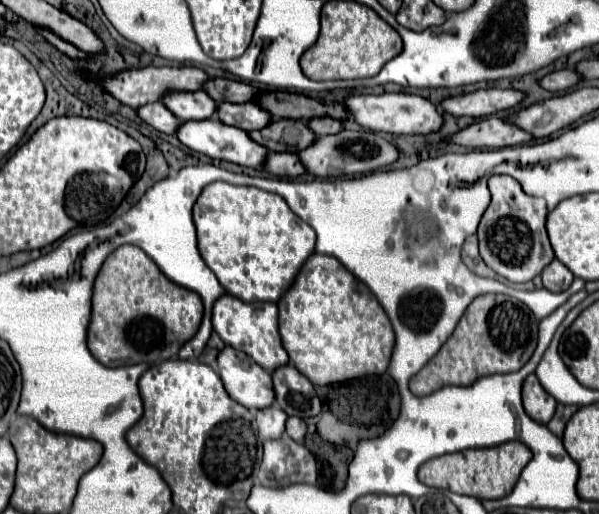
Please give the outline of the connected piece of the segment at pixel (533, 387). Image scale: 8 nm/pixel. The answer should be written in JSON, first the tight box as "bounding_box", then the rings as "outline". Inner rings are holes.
{"bounding_box":[522,373,556,423],"outline":[[[534,373],[528,375],[522,385],[522,405],[524,411],[538,423],[548,423],[556,409],[556,401],[542,389]]]}

